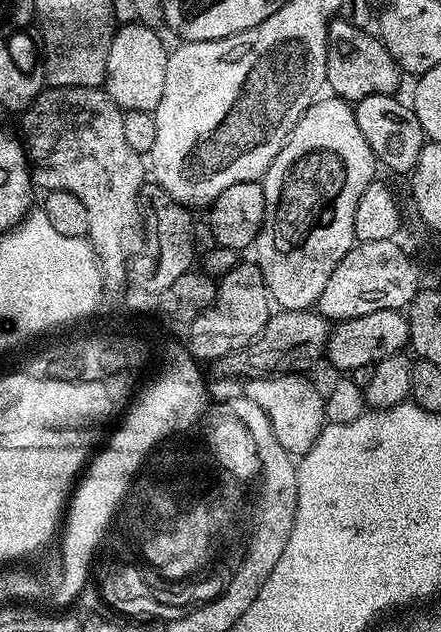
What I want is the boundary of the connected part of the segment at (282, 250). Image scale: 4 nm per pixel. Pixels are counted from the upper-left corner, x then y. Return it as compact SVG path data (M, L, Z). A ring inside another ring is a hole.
M336 96L318 97L317 101L310 104L307 112L303 112L301 119L295 124L292 134L283 144L283 148L275 156L275 160L269 166L266 172L263 185L265 187L265 219L263 220L263 228L259 232L255 243L255 251L257 250L257 258L255 257L255 265L263 272L263 280L269 289L269 297L274 303L277 302L281 310L303 310L308 311L310 308L316 307L319 296L323 292L323 288L327 288L327 280L331 280L331 272L335 272L335 268L339 264L339 260L343 260L343 256L347 256L347 252L354 246L355 239L355 207L359 205L359 196L363 196L370 184L378 177L379 163L377 157L371 152L371 148L367 144L367 139L363 137L363 132L359 132L359 120L355 120L355 109L350 103L344 102L342 98Z

